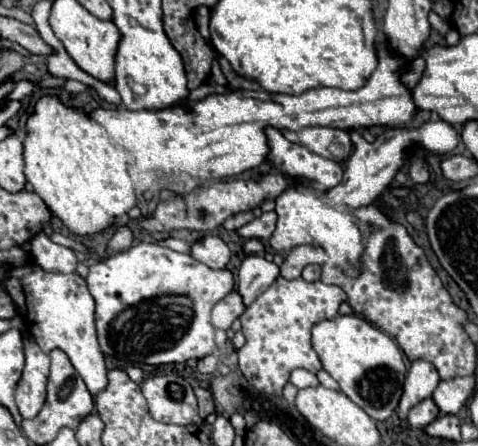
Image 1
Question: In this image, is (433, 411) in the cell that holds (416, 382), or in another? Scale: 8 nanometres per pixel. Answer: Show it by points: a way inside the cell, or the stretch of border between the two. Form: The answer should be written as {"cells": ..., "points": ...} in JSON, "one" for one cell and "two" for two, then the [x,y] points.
{"cells":"two","points":[[406,423],[406,416],[409,414],[409,411],[415,405],[418,405],[422,400],[432,398]]}

